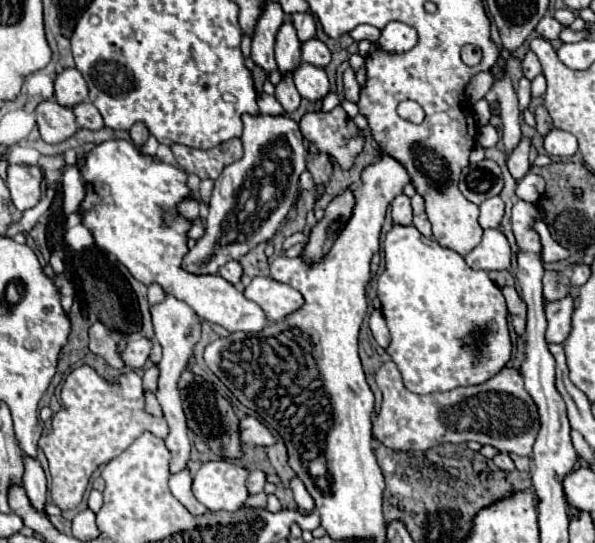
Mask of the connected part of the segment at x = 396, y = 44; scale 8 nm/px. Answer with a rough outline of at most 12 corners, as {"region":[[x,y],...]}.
{"region":[[404,22],[382,28],[378,50],[402,54],[416,46],[418,34]]}

